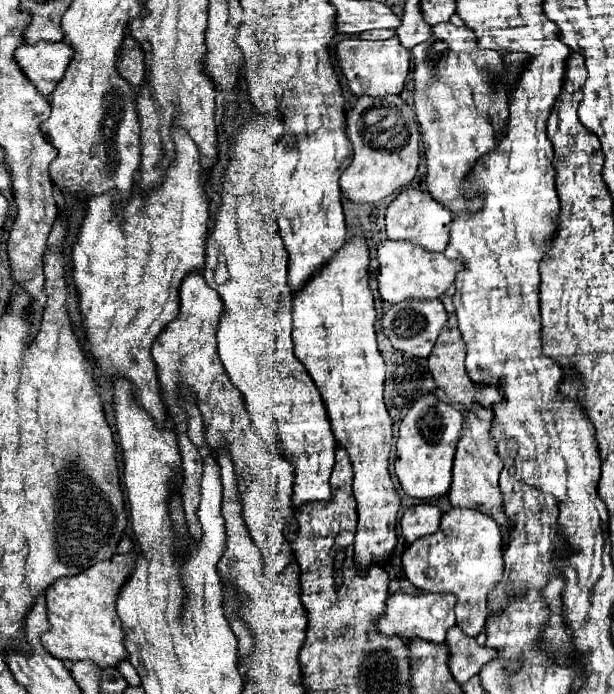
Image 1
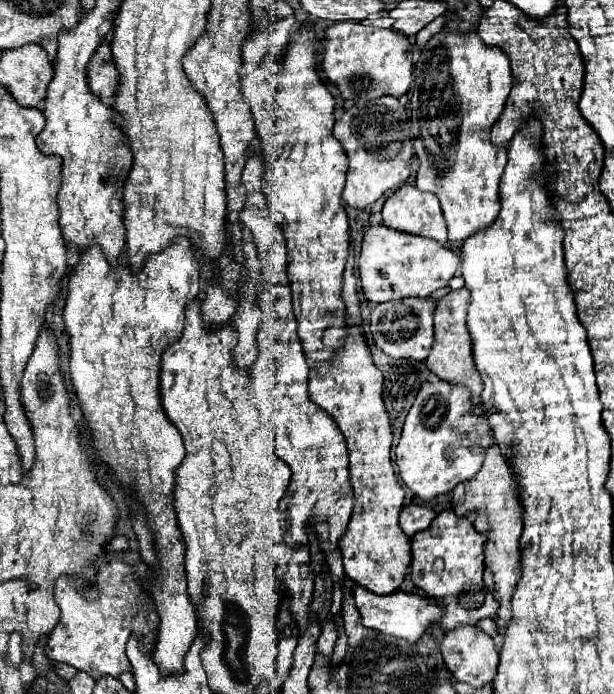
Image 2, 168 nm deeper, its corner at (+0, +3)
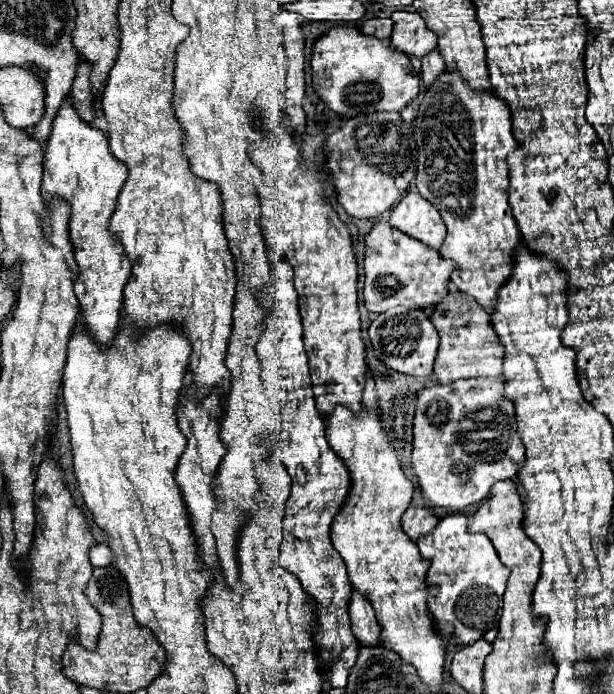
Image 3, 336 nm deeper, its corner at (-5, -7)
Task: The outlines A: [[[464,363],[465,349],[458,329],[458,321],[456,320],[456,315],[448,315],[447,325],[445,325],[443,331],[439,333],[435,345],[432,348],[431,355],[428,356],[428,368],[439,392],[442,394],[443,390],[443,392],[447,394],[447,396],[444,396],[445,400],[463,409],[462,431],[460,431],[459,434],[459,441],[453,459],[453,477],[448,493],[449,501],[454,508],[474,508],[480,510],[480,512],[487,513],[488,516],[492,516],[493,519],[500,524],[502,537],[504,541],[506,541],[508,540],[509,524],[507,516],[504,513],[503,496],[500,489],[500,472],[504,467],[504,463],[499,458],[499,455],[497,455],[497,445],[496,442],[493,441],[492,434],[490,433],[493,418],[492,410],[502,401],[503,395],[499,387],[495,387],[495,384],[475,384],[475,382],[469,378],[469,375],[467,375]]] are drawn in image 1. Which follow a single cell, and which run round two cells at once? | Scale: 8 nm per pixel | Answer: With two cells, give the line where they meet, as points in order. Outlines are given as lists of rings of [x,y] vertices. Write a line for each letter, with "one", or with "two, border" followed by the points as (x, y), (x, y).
A: two, border (462, 408), (470, 404), (477, 404), (491, 410)

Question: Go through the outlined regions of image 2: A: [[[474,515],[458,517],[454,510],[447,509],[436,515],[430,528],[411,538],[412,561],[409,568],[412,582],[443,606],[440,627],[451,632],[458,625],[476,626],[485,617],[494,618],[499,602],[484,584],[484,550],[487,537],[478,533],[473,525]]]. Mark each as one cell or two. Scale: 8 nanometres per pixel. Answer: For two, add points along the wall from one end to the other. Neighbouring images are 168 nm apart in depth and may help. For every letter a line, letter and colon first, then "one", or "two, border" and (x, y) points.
A: one

